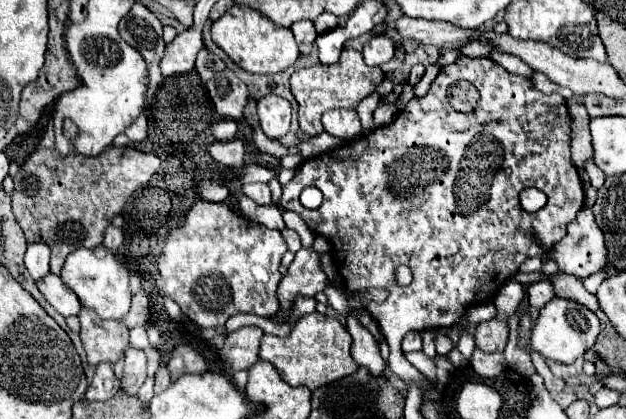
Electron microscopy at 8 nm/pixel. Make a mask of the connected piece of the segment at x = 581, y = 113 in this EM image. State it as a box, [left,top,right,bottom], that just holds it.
[569,102,591,166]

